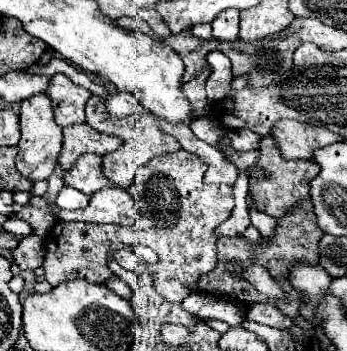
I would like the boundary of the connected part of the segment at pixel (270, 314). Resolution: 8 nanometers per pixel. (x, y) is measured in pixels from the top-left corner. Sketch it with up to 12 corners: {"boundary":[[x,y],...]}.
{"boundary":[[247,308],[247,318],[259,324],[287,330],[293,320],[279,308]]}

